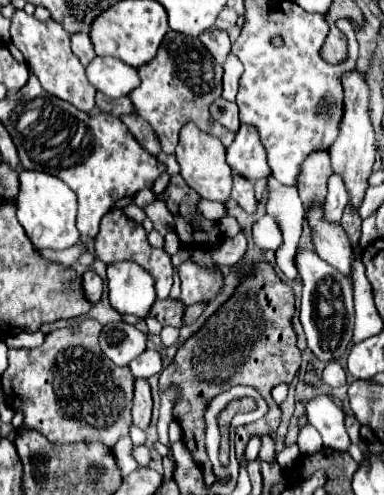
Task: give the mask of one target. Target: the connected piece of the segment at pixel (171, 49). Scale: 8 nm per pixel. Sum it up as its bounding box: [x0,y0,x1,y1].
[130,31,234,153]

